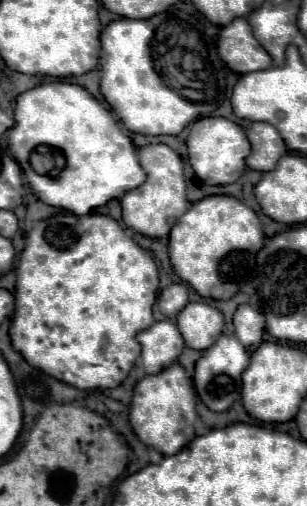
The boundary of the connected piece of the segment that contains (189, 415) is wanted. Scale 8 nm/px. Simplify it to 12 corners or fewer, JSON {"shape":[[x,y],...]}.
{"shape":[[178,362],[134,386],[130,426],[160,454],[196,436],[196,390]]}

